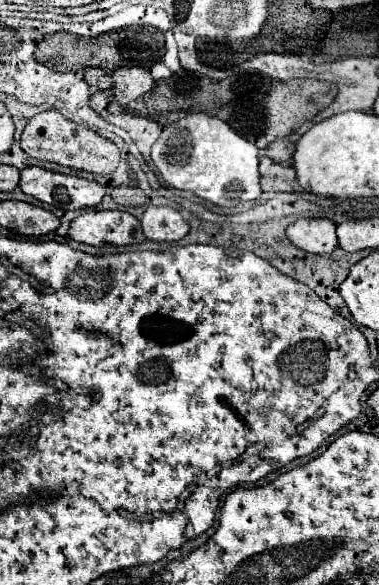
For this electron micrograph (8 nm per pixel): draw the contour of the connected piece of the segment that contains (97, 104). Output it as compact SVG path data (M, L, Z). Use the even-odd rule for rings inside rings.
M97 90L97 92L93 92L93 96L89 98L89 106L91 106L91 110L95 110L95 112L99 114L99 112L109 104L111 96L113 96L111 90Z

